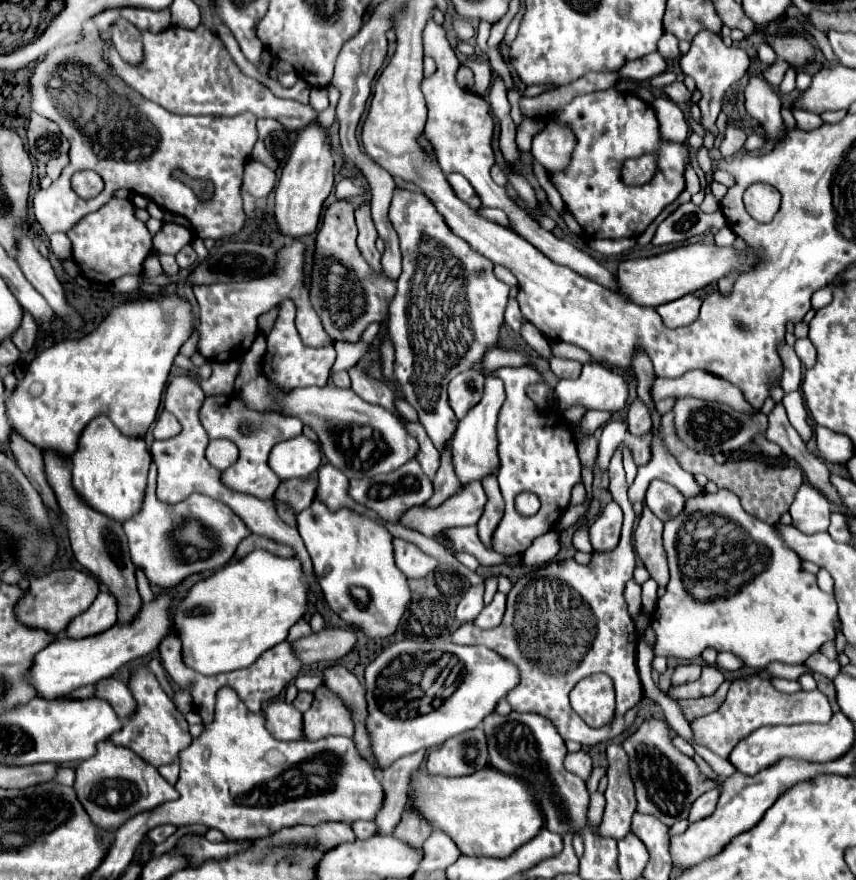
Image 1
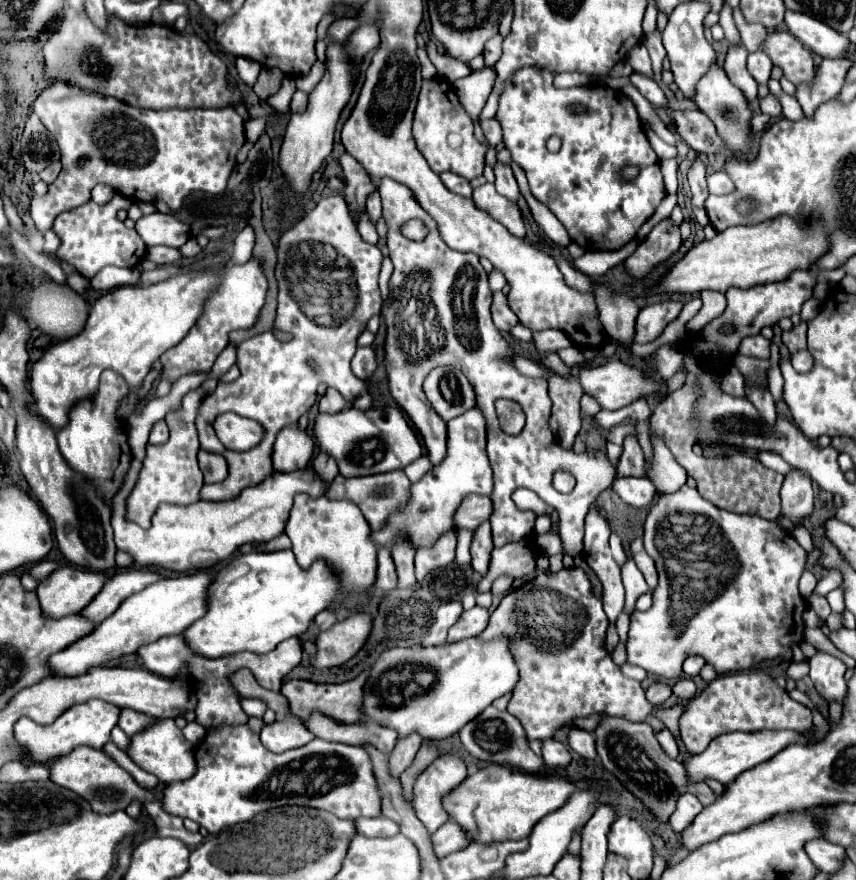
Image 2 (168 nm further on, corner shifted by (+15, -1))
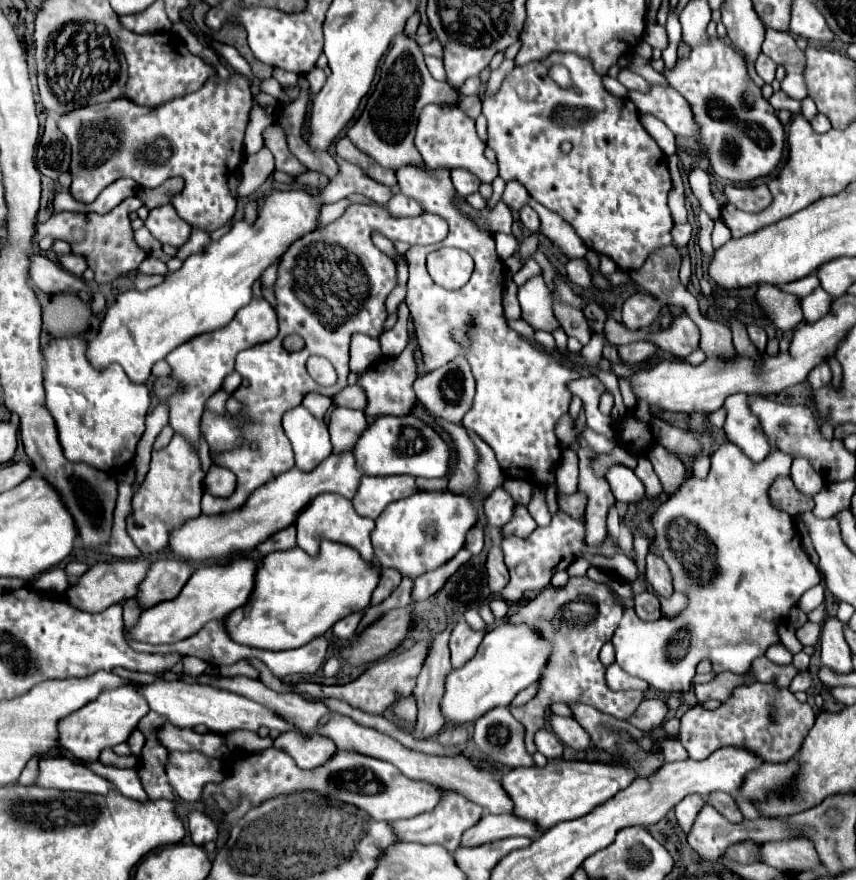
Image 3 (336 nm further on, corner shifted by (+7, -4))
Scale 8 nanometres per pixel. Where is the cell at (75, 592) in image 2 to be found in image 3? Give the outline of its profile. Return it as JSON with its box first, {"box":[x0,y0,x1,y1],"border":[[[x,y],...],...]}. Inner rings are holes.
{"box":[66,559,150,613],"border":[[[136,559],[136,561],[112,561],[112,563],[96,563],[84,573],[68,591],[66,599],[70,605],[84,609],[88,613],[100,613],[108,609],[114,603],[122,603],[136,595],[136,587],[144,581],[144,575],[148,573],[150,561],[148,559]]]}

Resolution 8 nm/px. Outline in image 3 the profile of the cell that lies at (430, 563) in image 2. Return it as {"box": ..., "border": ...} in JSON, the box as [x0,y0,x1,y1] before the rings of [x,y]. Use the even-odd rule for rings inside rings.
{"box":[412,549,472,601],"border":[[[468,549],[464,551],[458,551],[448,563],[444,563],[442,567],[430,571],[430,573],[424,573],[420,577],[414,579],[414,587],[412,587],[412,601],[424,601],[428,597],[432,597],[434,593],[440,591],[440,587],[448,581],[450,575],[456,573],[456,569],[460,565],[464,565],[468,559],[472,557],[472,553]]]}

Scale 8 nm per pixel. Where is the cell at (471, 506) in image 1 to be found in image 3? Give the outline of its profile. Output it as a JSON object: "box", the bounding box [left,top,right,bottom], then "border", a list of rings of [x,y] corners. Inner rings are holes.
{"box":[484,487,516,527],"border":[[[496,487],[496,491],[492,491],[492,495],[484,503],[488,525],[504,527],[512,519],[514,507],[516,507],[516,501],[512,499],[512,495],[504,487]]]}

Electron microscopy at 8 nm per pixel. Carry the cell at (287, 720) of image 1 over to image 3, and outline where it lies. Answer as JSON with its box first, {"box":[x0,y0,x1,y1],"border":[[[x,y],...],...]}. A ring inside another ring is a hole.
{"box":[274,733,336,771],"border":[[[282,733],[278,739],[274,739],[274,747],[286,751],[296,761],[296,765],[306,771],[320,767],[320,763],[326,763],[336,753],[334,741],[322,735],[308,739],[300,733]]]}

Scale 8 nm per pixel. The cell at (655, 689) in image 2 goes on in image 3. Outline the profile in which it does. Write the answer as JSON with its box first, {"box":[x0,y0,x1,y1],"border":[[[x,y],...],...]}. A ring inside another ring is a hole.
{"box":[628,699,666,731],"border":[[[644,699],[640,703],[640,707],[636,709],[636,713],[632,717],[628,717],[628,723],[632,723],[634,727],[642,729],[642,731],[650,731],[654,727],[658,727],[664,717],[666,717],[666,703],[660,699]]]}

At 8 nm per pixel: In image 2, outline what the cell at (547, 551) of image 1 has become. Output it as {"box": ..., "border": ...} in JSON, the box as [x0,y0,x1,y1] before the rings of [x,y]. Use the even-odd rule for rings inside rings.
{"box":[492,576,512,594],"border":[[[500,576],[498,580],[494,580],[494,584],[492,584],[492,594],[506,594],[508,590],[510,590],[510,586],[512,586],[512,576]]]}

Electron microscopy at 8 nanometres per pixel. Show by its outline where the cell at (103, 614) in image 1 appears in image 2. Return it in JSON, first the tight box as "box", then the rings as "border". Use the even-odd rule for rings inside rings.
{"box":[80,570,160,624],"border":[[[118,570],[110,576],[104,588],[96,594],[96,598],[80,612],[80,616],[88,618],[92,624],[100,624],[104,618],[116,612],[122,600],[132,596],[134,592],[144,590],[148,584],[160,580],[160,574],[146,572],[146,570]]]}

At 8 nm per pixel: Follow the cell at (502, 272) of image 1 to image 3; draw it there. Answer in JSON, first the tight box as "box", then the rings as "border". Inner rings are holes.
{"box":[494,233,518,261],"border":[[[500,233],[500,235],[494,235],[494,239],[496,239],[496,251],[498,251],[502,261],[506,261],[508,257],[512,257],[512,253],[516,253],[518,241],[516,241],[516,237],[512,233],[510,235]]]}

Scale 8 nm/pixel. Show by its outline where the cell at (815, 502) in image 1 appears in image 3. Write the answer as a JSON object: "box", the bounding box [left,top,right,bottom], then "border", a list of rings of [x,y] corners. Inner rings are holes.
{"box":[790,457,824,495],"border":[[[796,457],[792,461],[790,477],[792,477],[794,485],[798,487],[798,491],[802,491],[806,495],[816,495],[824,485],[820,475],[816,475],[812,463],[808,463],[808,459],[804,459],[804,457]]]}

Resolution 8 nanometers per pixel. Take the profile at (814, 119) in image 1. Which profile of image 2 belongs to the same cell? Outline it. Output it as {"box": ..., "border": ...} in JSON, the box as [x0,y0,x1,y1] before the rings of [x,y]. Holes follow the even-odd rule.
{"box":[760,94,782,118],"border":[[[768,94],[764,100],[760,100],[760,108],[762,108],[762,112],[766,112],[772,118],[780,118],[782,116],[782,106],[780,106],[778,98],[772,96],[772,94]]]}

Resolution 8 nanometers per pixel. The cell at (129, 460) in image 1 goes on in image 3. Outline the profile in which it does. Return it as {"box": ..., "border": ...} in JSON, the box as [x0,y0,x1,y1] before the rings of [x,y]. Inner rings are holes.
{"box":[44,333,150,471],"border":[[[86,333],[74,337],[52,339],[44,355],[44,389],[46,389],[46,409],[56,421],[58,441],[64,449],[66,459],[82,461],[100,471],[110,471],[132,463],[136,445],[146,429],[144,419],[150,409],[150,389],[146,385],[132,383],[120,365],[110,365],[106,369],[94,369],[86,357]]]}

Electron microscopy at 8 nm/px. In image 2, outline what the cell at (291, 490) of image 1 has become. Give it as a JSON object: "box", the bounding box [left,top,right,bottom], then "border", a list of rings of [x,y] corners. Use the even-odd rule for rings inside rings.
{"box":[112,460,326,572],"border":[[[134,460],[122,490],[112,500],[112,528],[114,542],[118,550],[132,556],[134,564],[140,568],[156,568],[164,572],[188,572],[188,570],[204,570],[212,568],[218,562],[226,560],[234,550],[238,550],[246,542],[268,542],[280,534],[284,534],[292,498],[298,492],[310,496],[322,496],[326,492],[324,482],[316,476],[312,468],[294,470],[294,472],[274,472],[268,480],[258,486],[246,488],[238,498],[226,502],[196,502],[188,506],[178,504],[160,504],[156,514],[152,516],[152,526],[140,528],[138,524],[126,520],[126,500],[136,486],[138,466],[142,460]]]}

